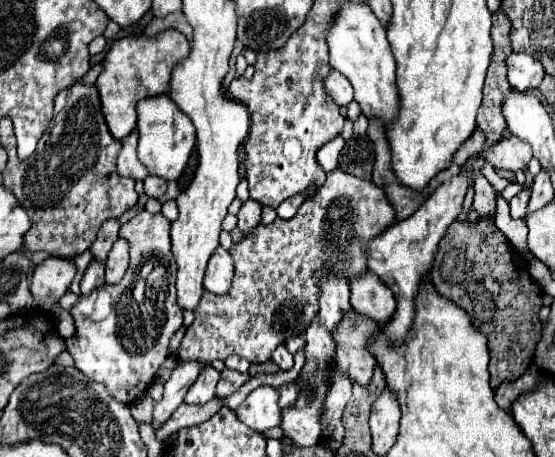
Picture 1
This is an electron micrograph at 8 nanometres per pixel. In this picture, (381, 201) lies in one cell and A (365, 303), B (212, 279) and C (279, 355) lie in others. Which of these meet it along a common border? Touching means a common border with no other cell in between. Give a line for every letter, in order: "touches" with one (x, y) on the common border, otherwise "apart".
A: touches (358, 276)
B: touches (231, 280)
C: touches (275, 349)

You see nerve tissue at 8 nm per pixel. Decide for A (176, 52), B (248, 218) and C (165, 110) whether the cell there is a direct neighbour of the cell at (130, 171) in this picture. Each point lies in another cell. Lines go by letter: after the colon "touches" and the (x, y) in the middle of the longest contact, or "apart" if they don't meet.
A: touches (127, 134)
B: apart
C: touches (137, 154)

